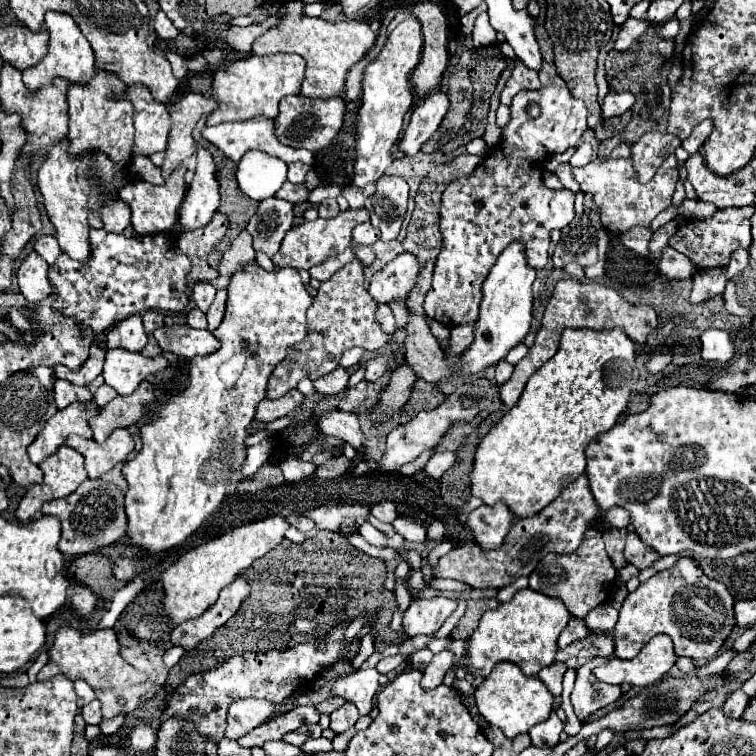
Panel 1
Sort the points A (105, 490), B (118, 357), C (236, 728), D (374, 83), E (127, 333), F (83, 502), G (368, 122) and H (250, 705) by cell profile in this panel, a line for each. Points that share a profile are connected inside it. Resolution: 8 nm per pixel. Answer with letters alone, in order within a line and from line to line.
A F
B
C H
D G
E

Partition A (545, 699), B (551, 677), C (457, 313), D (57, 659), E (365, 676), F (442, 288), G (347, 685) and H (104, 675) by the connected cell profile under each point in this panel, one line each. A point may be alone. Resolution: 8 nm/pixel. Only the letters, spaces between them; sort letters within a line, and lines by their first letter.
A
B
C F
D H
E G

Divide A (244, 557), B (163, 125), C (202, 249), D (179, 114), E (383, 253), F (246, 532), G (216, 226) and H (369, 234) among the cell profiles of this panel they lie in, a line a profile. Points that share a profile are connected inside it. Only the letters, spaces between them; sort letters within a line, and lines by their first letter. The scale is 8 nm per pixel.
A F
B
C G
D
E
H

